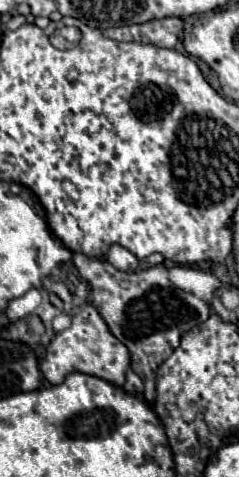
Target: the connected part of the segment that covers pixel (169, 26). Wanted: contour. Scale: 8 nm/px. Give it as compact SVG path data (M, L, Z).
M164 18L164 20L152 20L136 26L108 28L104 34L114 40L136 40L136 42L156 44L160 48L174 48L182 28L184 22L180 18Z

